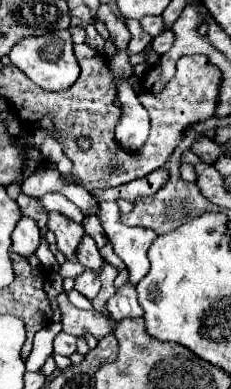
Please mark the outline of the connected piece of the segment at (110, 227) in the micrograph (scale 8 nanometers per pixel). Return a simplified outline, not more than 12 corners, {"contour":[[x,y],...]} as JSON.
{"contour":[[115,202],[99,203],[97,214],[129,282],[149,270],[153,230],[125,226]]}

